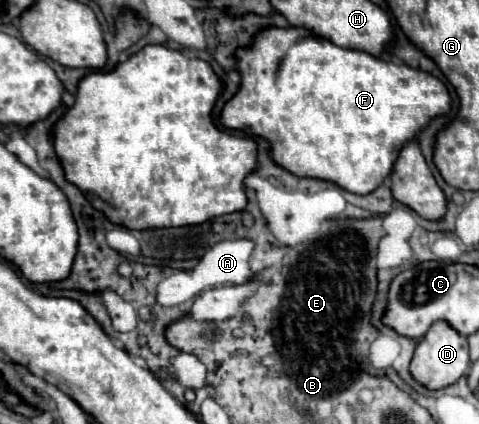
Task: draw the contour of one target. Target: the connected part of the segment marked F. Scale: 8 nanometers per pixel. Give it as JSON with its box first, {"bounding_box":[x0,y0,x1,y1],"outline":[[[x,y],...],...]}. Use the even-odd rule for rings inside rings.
{"bounding_box":[220,27,450,195],"outline":[[[266,27],[254,35],[254,41],[250,47],[238,47],[234,57],[236,57],[236,71],[240,73],[240,87],[234,93],[234,97],[230,101],[226,101],[226,105],[220,113],[220,123],[228,129],[244,131],[250,137],[264,137],[270,143],[270,157],[280,167],[288,169],[292,175],[332,181],[350,193],[358,193],[358,195],[360,193],[372,193],[372,189],[376,189],[376,185],[380,185],[388,177],[388,173],[392,171],[392,161],[396,161],[396,153],[400,153],[400,149],[408,141],[414,141],[416,133],[422,127],[426,127],[432,117],[450,111],[450,95],[448,95],[446,85],[440,79],[432,77],[430,73],[420,71],[420,69],[412,69],[400,61],[372,57],[370,53],[364,53],[364,51],[340,49],[338,45],[332,45],[330,41],[314,37],[314,35],[306,33],[306,29],[300,29],[300,27]]]}

